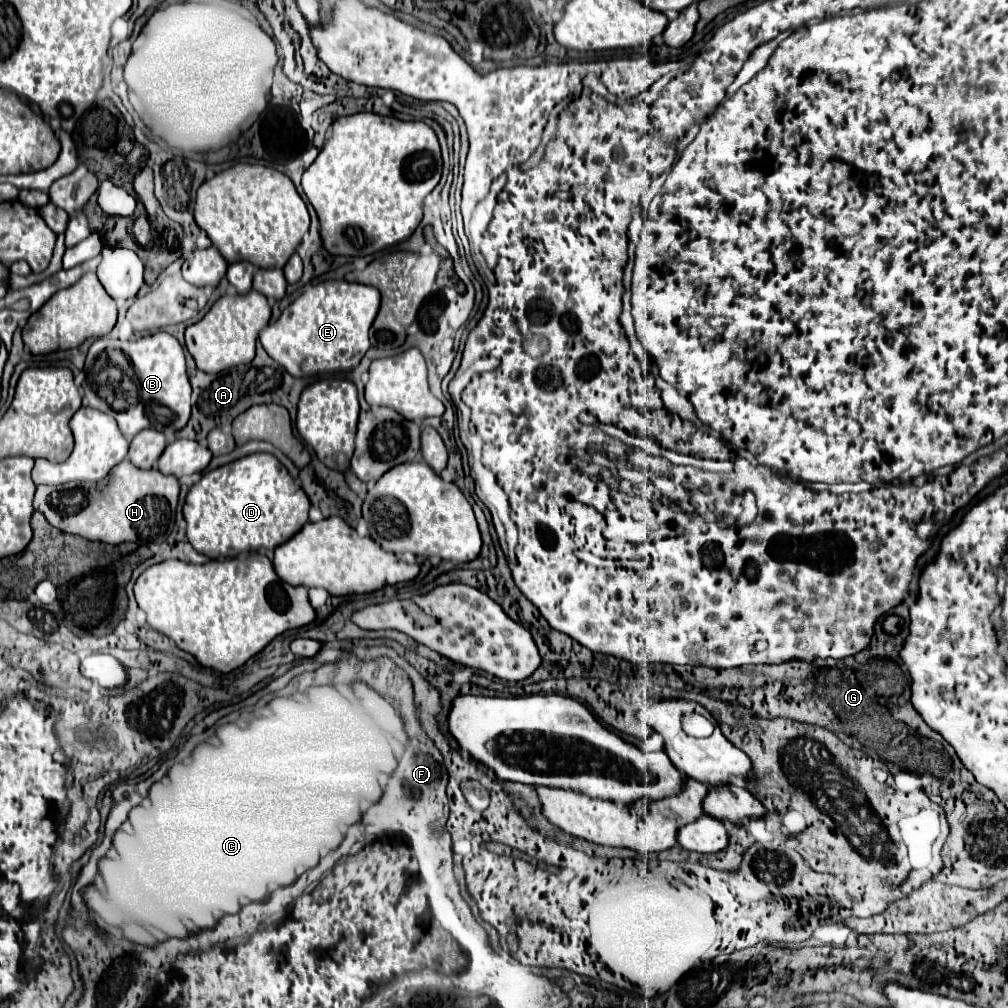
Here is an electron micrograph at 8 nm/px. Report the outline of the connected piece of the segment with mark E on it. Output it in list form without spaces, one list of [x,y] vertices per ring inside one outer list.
[[[324,280],[318,284],[308,284],[305,290],[288,306],[284,308],[282,316],[268,324],[260,332],[260,342],[270,358],[274,358],[278,364],[282,364],[292,376],[306,378],[326,372],[346,372],[360,364],[362,356],[370,348],[368,342],[368,330],[378,314],[380,308],[380,292],[374,286],[364,284],[352,284],[346,280]]]

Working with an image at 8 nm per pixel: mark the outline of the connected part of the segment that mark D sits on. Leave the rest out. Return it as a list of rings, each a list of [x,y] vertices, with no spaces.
[[[258,452],[206,472],[190,488],[184,504],[184,518],[188,524],[186,534],[194,550],[210,558],[218,558],[218,556],[228,558],[244,550],[256,550],[260,546],[276,548],[282,542],[290,540],[308,522],[308,508],[310,508],[308,496],[300,486],[294,484],[294,478],[278,462],[278,458],[266,452]]]

